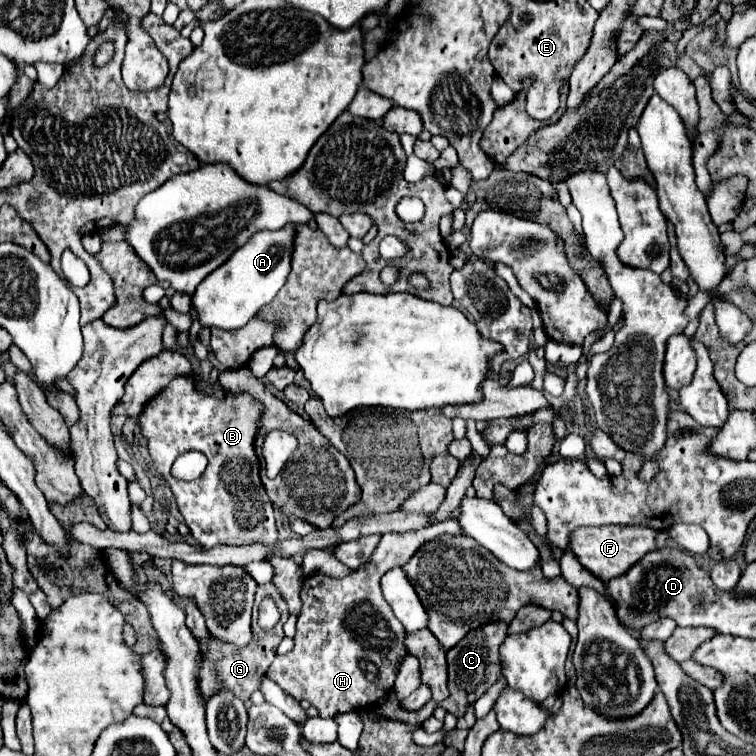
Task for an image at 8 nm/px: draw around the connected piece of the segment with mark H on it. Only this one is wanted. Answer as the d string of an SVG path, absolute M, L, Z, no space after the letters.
M446 520L442 524L434 524L422 530L402 532L402 534L384 534L378 542L378 548L370 556L362 568L350 572L344 578L326 578L326 576L310 576L304 580L302 586L302 612L298 614L296 636L294 636L294 650L286 655L276 655L274 662L268 668L268 676L292 698L308 700L312 706L318 708L322 718L334 718L338 712L352 712L358 708L374 706L380 698L388 696L394 686L400 662L406 656L404 650L404 626L396 620L390 606L386 604L384 596L380 594L380 576L390 568L402 566L410 560L410 556L426 542L442 536L464 534L456 520Z

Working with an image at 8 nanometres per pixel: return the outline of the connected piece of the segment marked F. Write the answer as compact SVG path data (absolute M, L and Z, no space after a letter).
M602 526L602 528L578 528L570 534L570 552L578 558L578 562L592 572L596 578L608 582L612 578L622 576L628 572L632 564L644 558L650 550L656 548L654 544L656 530L652 528L636 528L636 526Z

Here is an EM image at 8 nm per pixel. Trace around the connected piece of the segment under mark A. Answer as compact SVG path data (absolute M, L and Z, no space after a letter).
M294 224L276 232L258 232L242 248L238 248L222 268L216 268L194 292L192 306L198 312L202 328L236 330L242 328L256 312L268 304L284 286L290 272L290 256L294 246Z

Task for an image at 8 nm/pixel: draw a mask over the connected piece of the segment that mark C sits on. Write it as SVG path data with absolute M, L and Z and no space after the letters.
M490 622L478 630L468 632L464 640L460 640L446 656L448 660L448 698L440 704L446 712L452 712L456 718L464 716L466 710L500 678L500 662L498 648L506 638L504 622Z

